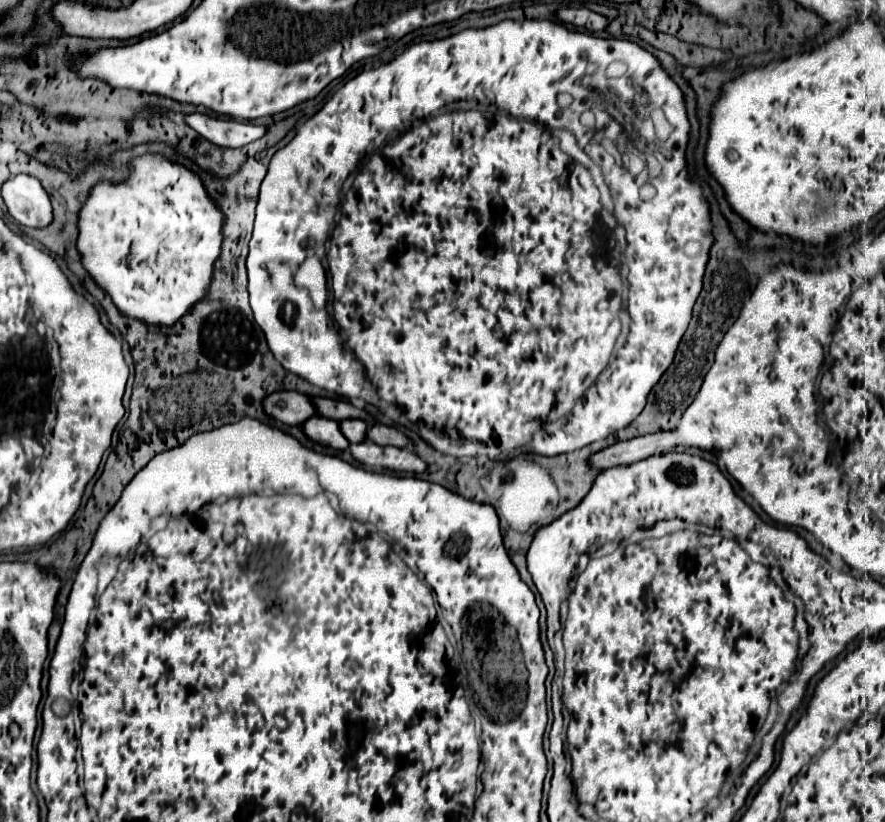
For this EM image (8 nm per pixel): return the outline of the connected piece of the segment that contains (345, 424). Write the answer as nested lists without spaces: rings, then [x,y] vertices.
[[[343,419],[339,421],[339,429],[347,437],[349,443],[359,443],[365,439],[367,423],[363,419]]]

